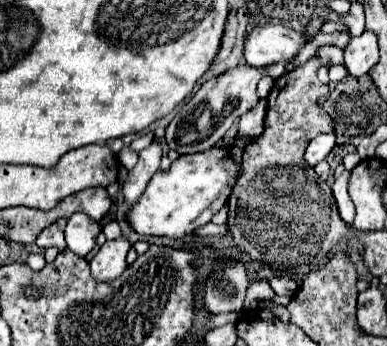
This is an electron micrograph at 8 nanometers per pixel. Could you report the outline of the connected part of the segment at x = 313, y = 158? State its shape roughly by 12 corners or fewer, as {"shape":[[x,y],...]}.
{"shape":[[318,134],[304,152],[306,164],[316,166],[336,142],[334,134]]}

